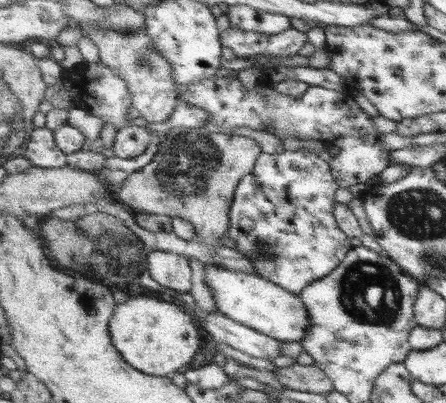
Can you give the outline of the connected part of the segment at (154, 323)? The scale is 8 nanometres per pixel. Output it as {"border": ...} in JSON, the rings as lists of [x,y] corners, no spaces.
{"border":[[[142,294],[118,305],[110,331],[112,331],[114,345],[117,346],[126,361],[129,361],[136,369],[141,369],[145,374],[170,377],[172,373],[182,371],[190,361],[194,361],[200,349],[200,329],[190,316],[191,314],[182,305]]]}

